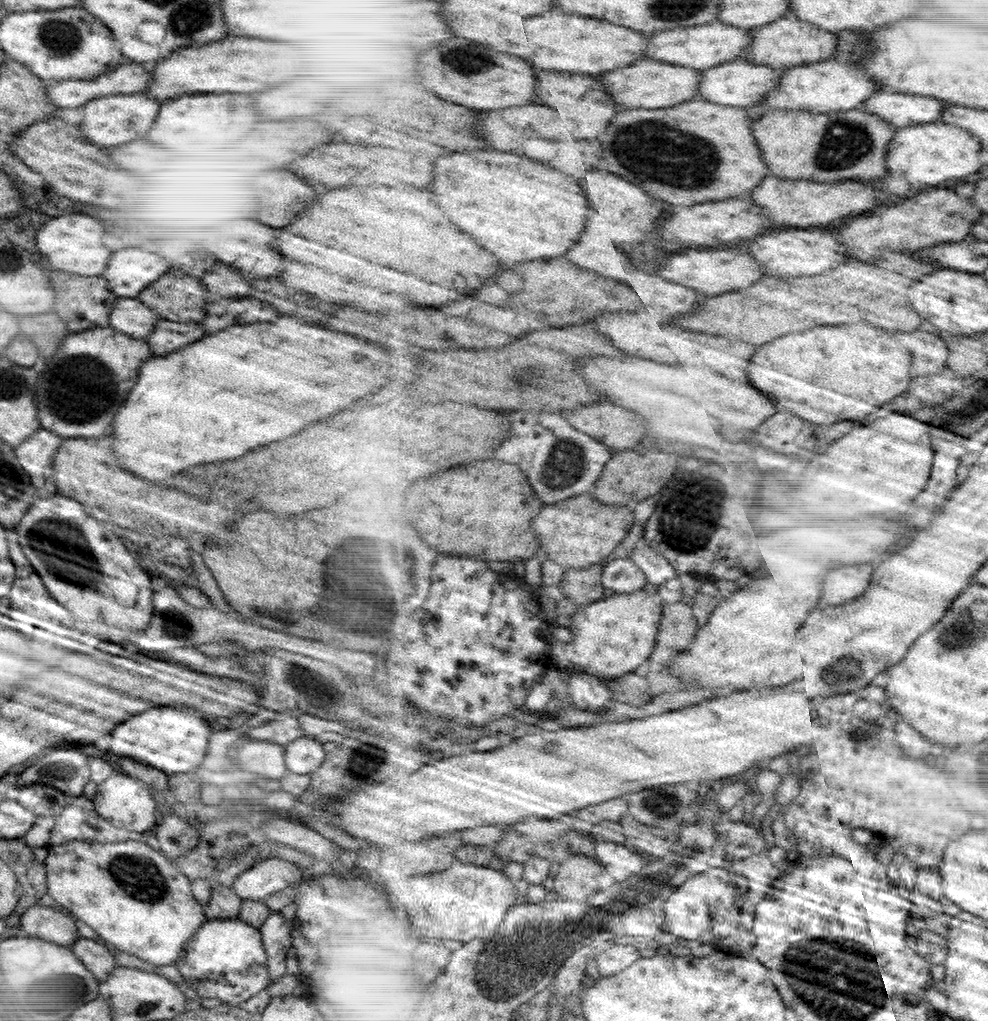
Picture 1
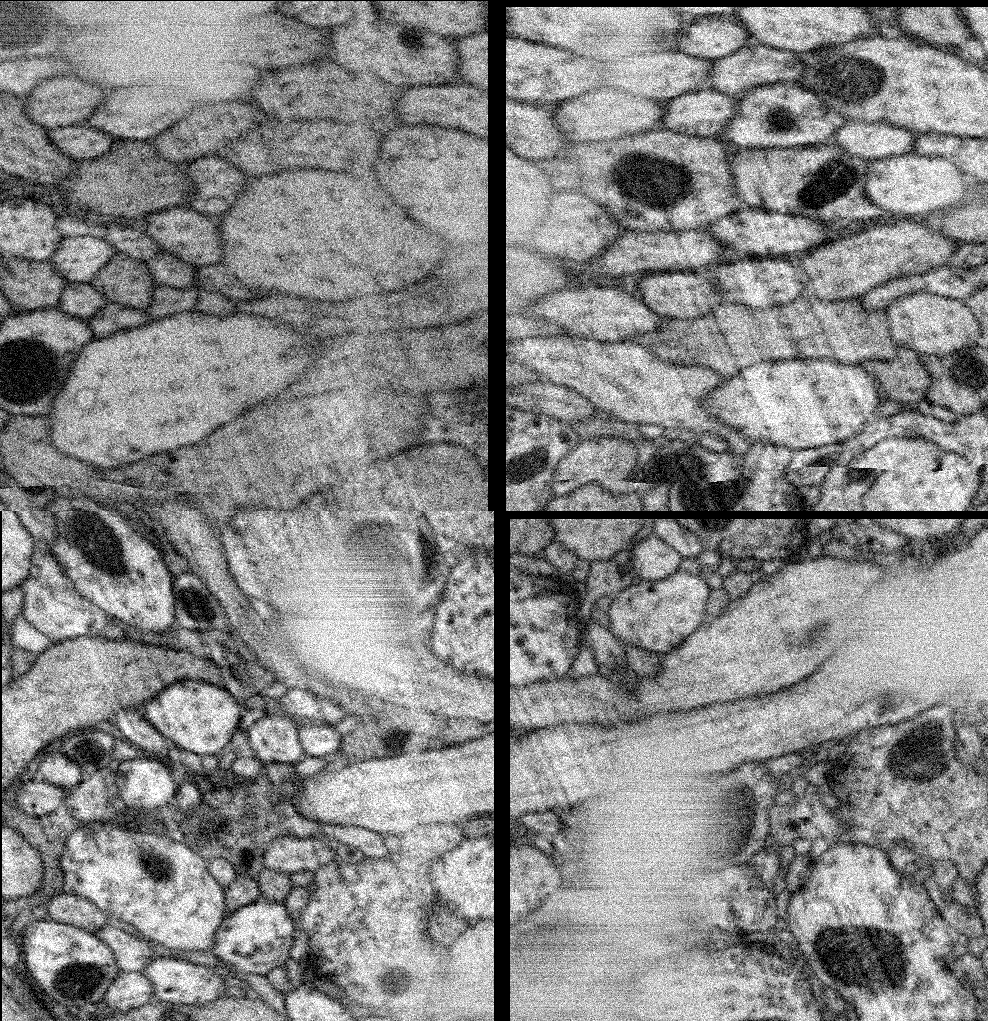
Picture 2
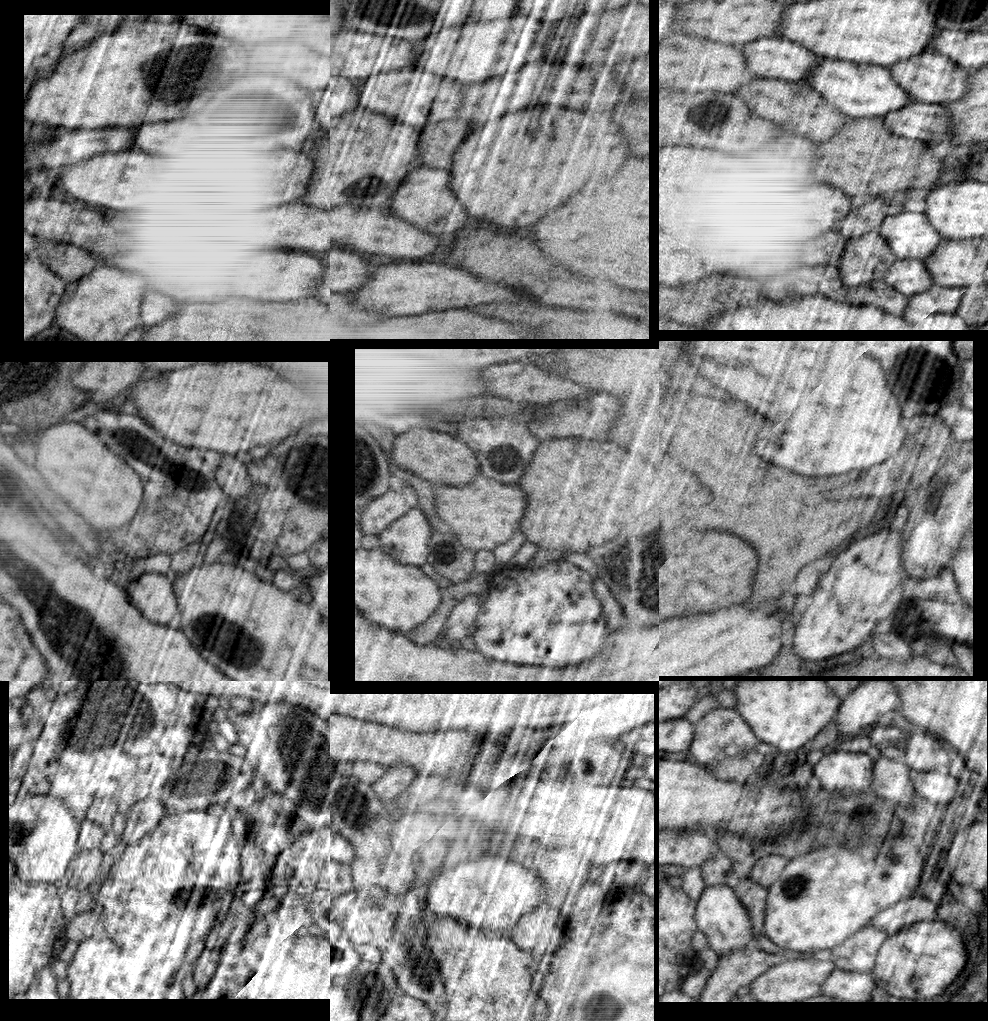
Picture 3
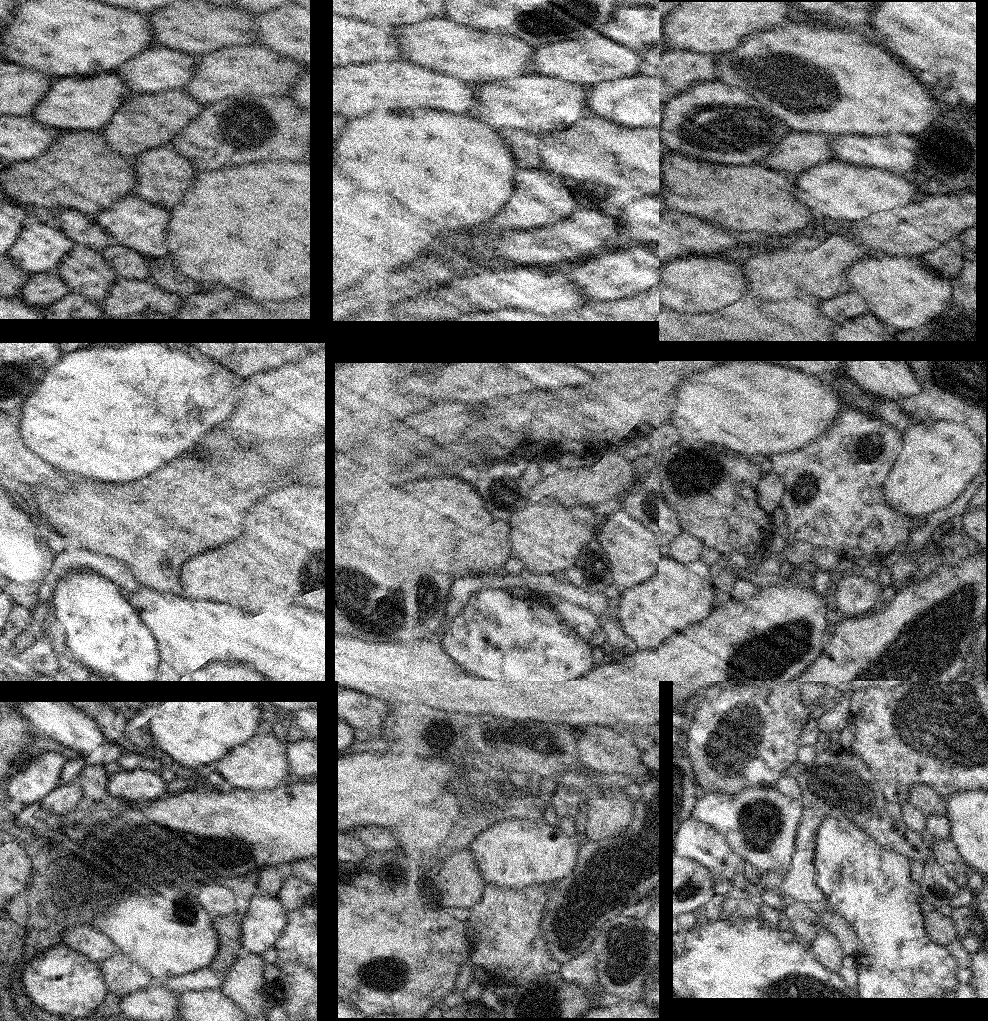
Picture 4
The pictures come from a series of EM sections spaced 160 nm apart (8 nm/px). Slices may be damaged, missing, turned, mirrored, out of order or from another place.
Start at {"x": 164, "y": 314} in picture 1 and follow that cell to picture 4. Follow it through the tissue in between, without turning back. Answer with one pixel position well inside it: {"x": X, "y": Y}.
{"x": 84, "y": 269}

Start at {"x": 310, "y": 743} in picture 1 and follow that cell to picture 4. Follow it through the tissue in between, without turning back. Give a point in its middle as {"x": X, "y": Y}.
{"x": 305, "y": 757}

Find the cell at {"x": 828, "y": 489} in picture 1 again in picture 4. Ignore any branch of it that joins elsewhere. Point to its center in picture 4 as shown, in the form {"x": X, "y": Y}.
{"x": 941, "y": 459}

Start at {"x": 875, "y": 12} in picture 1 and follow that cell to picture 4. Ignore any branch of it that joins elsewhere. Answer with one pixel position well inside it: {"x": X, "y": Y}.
{"x": 712, "y": 23}

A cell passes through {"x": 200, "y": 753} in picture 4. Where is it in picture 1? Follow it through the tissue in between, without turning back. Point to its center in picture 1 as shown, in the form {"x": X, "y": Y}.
{"x": 173, "y": 740}

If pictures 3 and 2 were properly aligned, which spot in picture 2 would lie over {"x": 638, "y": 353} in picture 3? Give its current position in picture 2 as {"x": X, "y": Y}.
{"x": 358, "y": 360}

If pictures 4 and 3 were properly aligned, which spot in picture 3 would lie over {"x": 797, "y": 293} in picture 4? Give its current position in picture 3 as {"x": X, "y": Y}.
{"x": 226, "y": 301}

